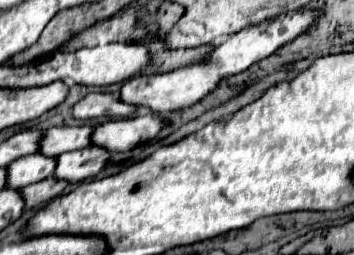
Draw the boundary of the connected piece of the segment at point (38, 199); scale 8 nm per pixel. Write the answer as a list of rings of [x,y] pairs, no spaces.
[[[48,177],[40,183],[32,183],[32,185],[22,189],[26,209],[36,209],[36,207],[60,197],[68,189],[70,189],[70,183],[66,183],[64,179],[58,179],[58,177]]]

